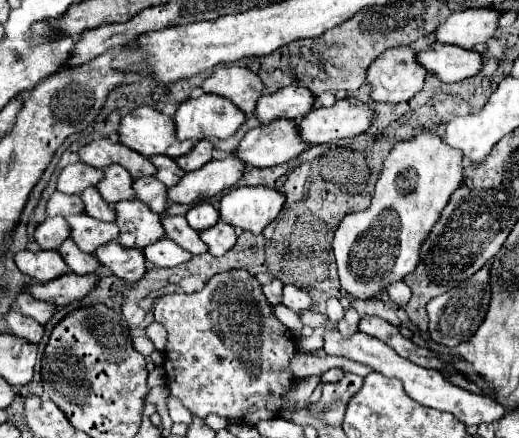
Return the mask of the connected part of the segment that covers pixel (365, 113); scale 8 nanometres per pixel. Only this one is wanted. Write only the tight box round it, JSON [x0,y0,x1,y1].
[299,95,373,145]

